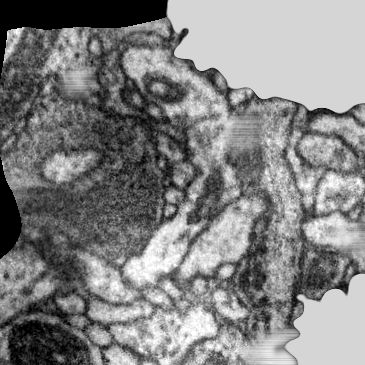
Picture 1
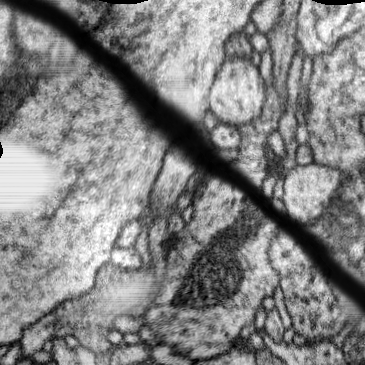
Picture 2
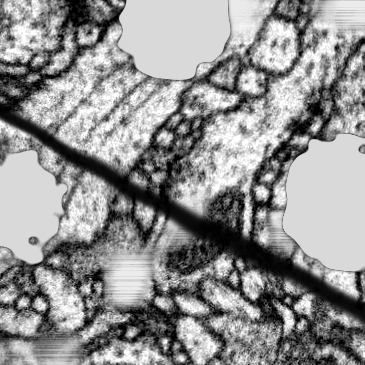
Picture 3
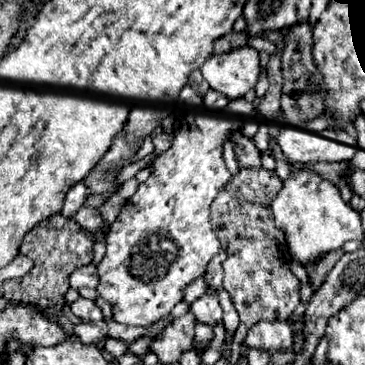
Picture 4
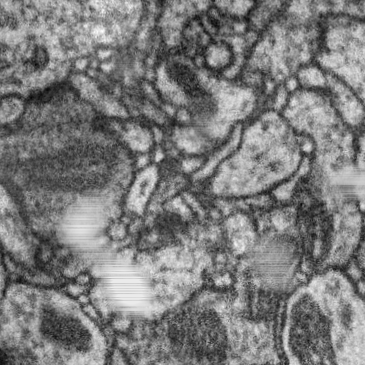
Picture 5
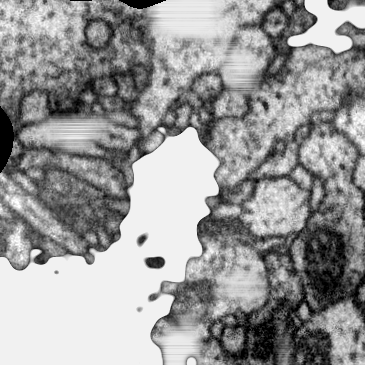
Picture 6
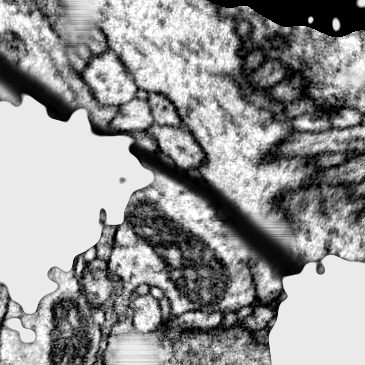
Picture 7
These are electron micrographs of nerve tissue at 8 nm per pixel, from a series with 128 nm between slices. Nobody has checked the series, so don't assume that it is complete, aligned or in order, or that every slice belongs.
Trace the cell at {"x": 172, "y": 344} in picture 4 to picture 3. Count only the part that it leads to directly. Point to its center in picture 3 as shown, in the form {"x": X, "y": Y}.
{"x": 197, "y": 339}

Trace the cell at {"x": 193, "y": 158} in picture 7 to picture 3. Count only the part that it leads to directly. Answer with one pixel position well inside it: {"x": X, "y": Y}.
{"x": 203, "y": 101}

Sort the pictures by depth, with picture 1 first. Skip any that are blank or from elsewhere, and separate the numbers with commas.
1, 5, 6, 7, 3, 2, 4

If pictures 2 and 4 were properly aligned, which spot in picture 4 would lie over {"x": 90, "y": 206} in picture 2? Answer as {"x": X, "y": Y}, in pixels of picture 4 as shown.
{"x": 46, "y": 158}

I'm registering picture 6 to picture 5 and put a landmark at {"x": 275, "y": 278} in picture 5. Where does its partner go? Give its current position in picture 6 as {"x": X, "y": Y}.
{"x": 278, "y": 329}

